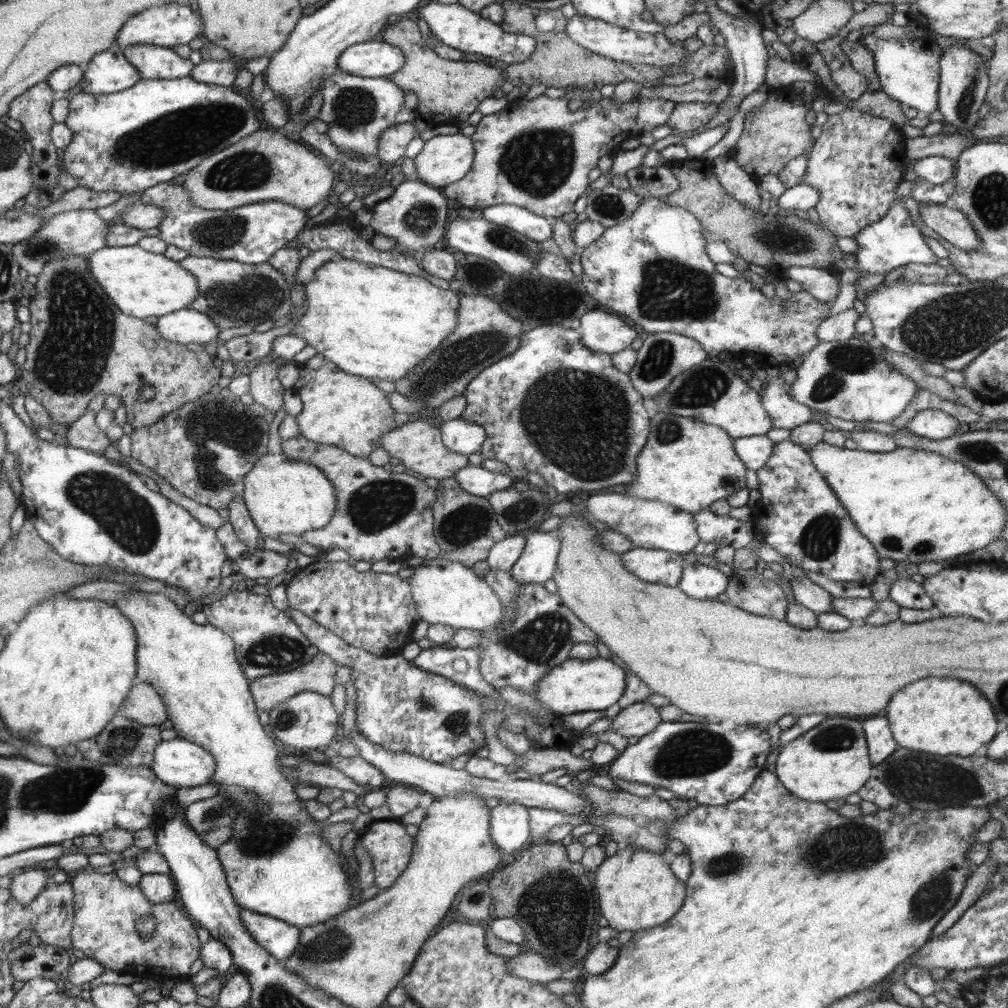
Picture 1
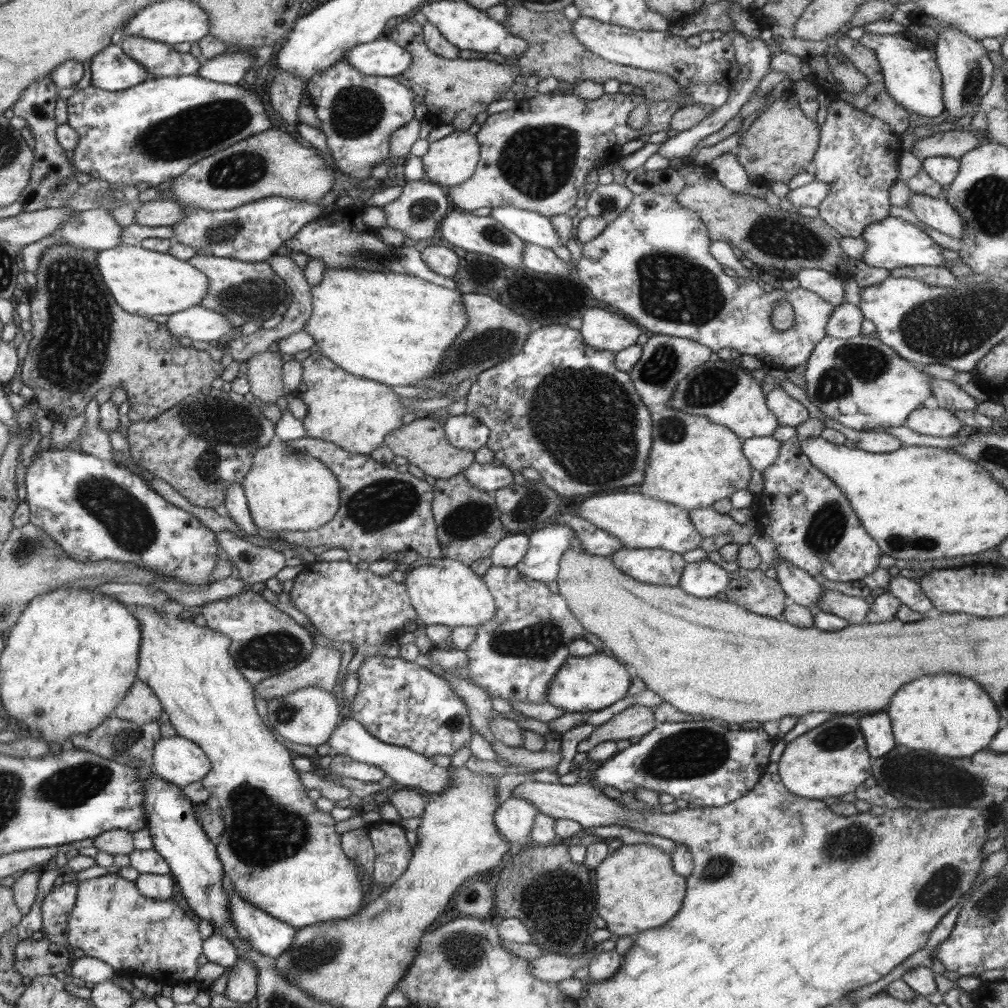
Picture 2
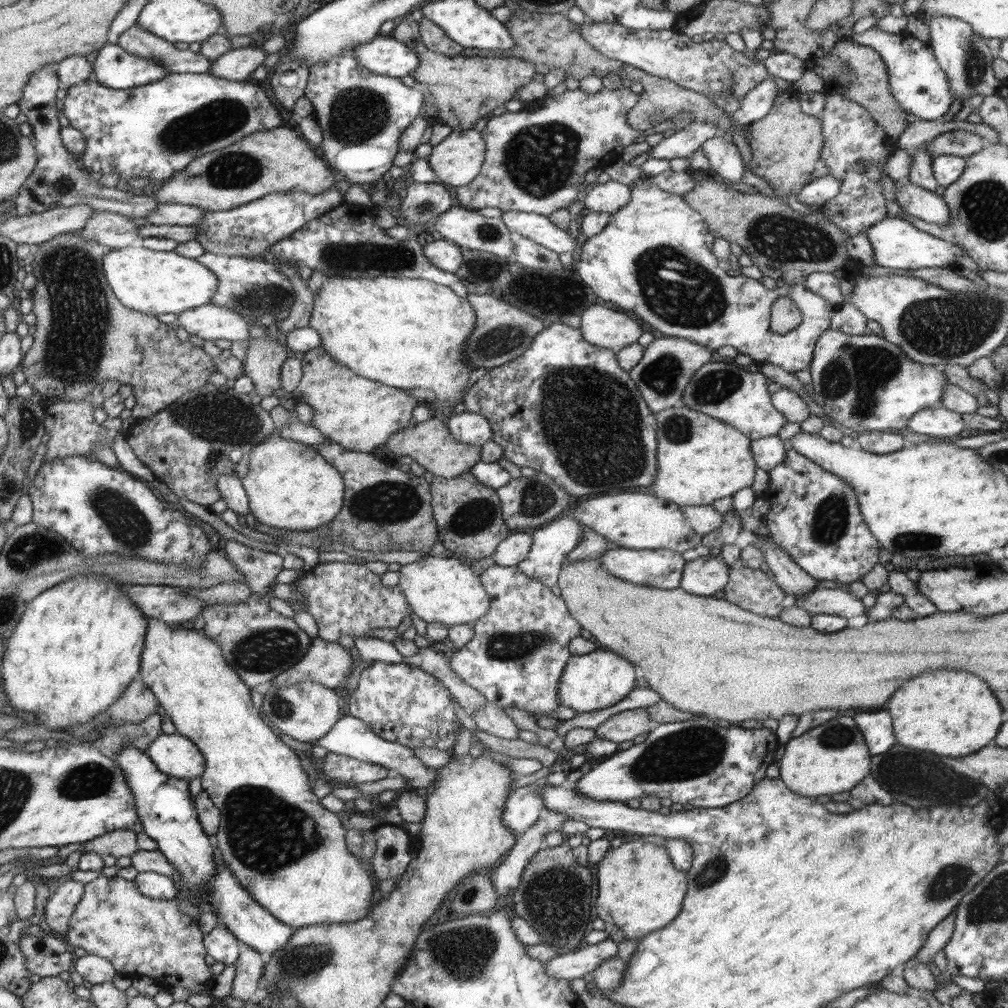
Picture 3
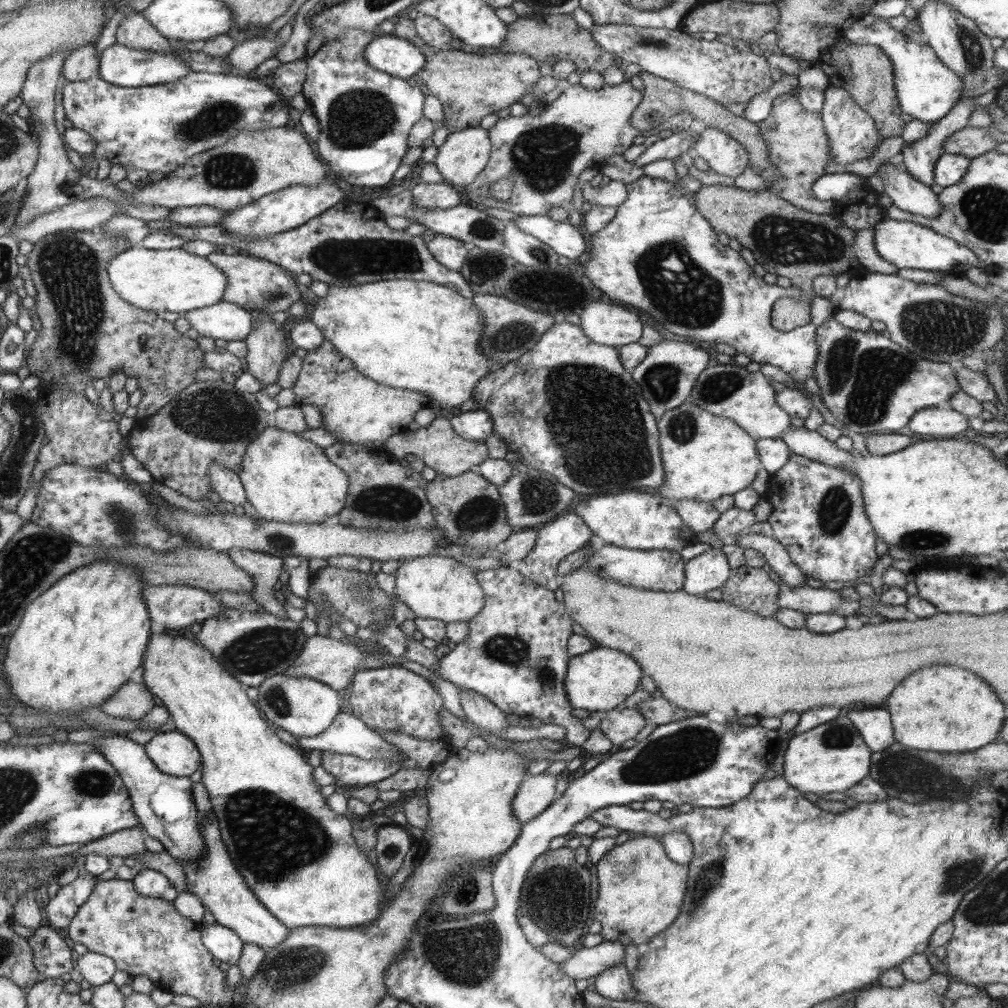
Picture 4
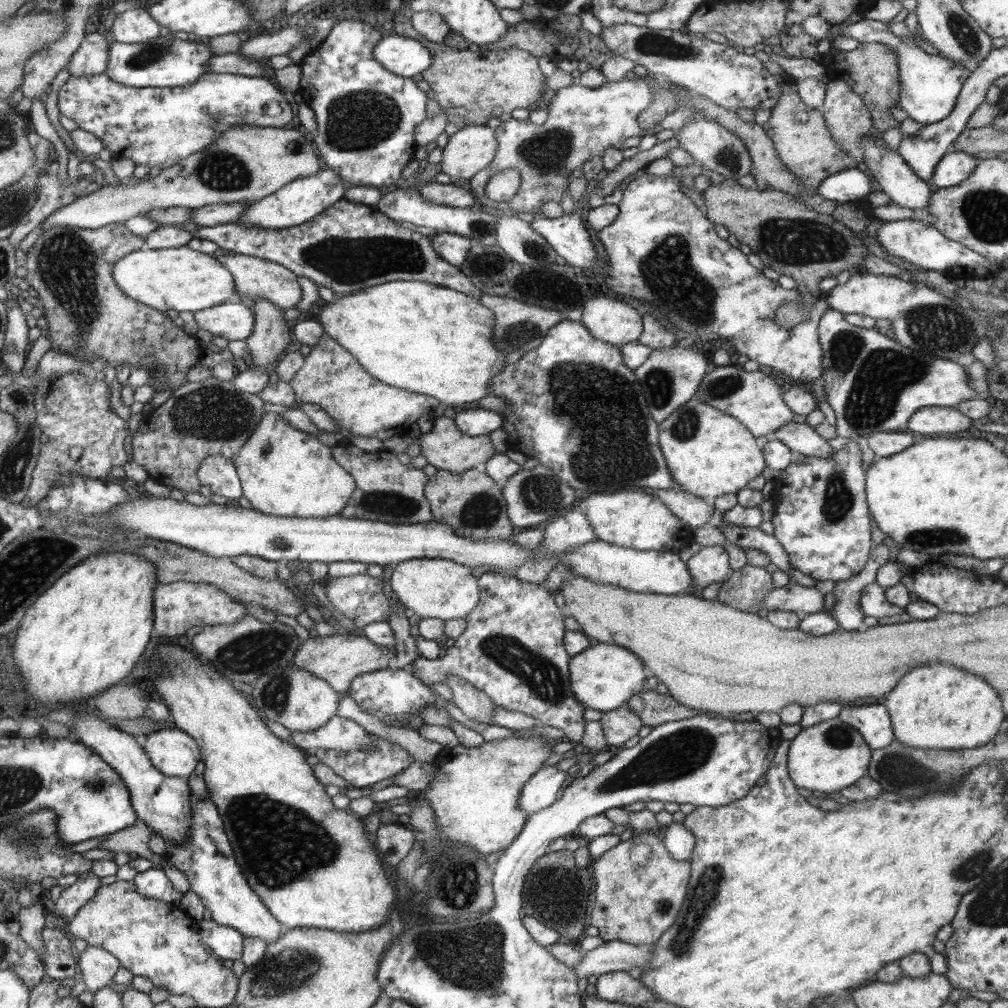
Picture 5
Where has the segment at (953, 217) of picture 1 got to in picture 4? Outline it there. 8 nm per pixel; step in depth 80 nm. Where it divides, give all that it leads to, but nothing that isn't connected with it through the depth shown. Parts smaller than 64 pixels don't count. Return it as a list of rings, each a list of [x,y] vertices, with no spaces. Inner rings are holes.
[[[898,153],[877,172],[884,181],[885,193],[890,196],[894,206],[905,210],[913,217],[918,215],[928,219],[938,217],[941,212],[938,195],[931,187],[910,176],[902,162],[903,156]]]

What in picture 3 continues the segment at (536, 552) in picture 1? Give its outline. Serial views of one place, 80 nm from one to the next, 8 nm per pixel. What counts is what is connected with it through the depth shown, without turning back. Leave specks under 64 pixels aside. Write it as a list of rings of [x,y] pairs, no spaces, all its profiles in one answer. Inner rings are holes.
[[[566,513],[553,520],[550,524],[537,528],[531,533],[531,549],[527,558],[522,559],[517,567],[526,576],[540,581],[544,586],[552,587],[557,584],[561,566],[567,558],[567,554],[572,552],[580,540],[582,540],[581,522],[578,522],[571,513]]]

